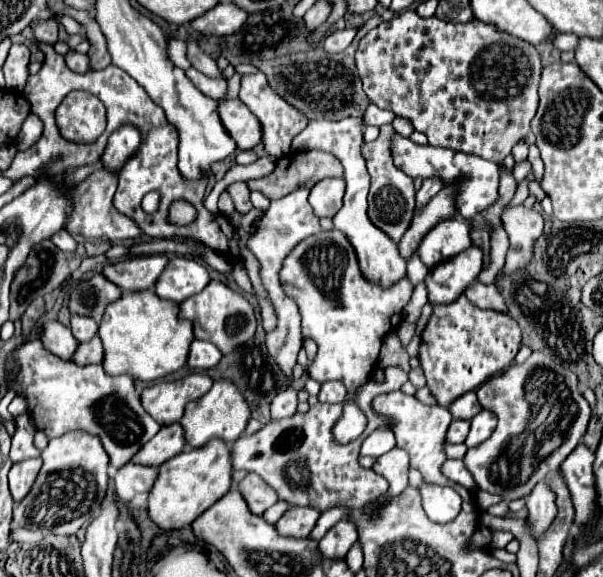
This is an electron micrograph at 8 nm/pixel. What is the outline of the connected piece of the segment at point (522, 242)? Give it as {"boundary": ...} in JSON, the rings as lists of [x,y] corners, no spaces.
{"boundary":[[[514,205],[504,209],[501,220],[509,237],[504,273],[514,273],[532,257],[532,245],[542,235],[544,219],[534,207]]]}

